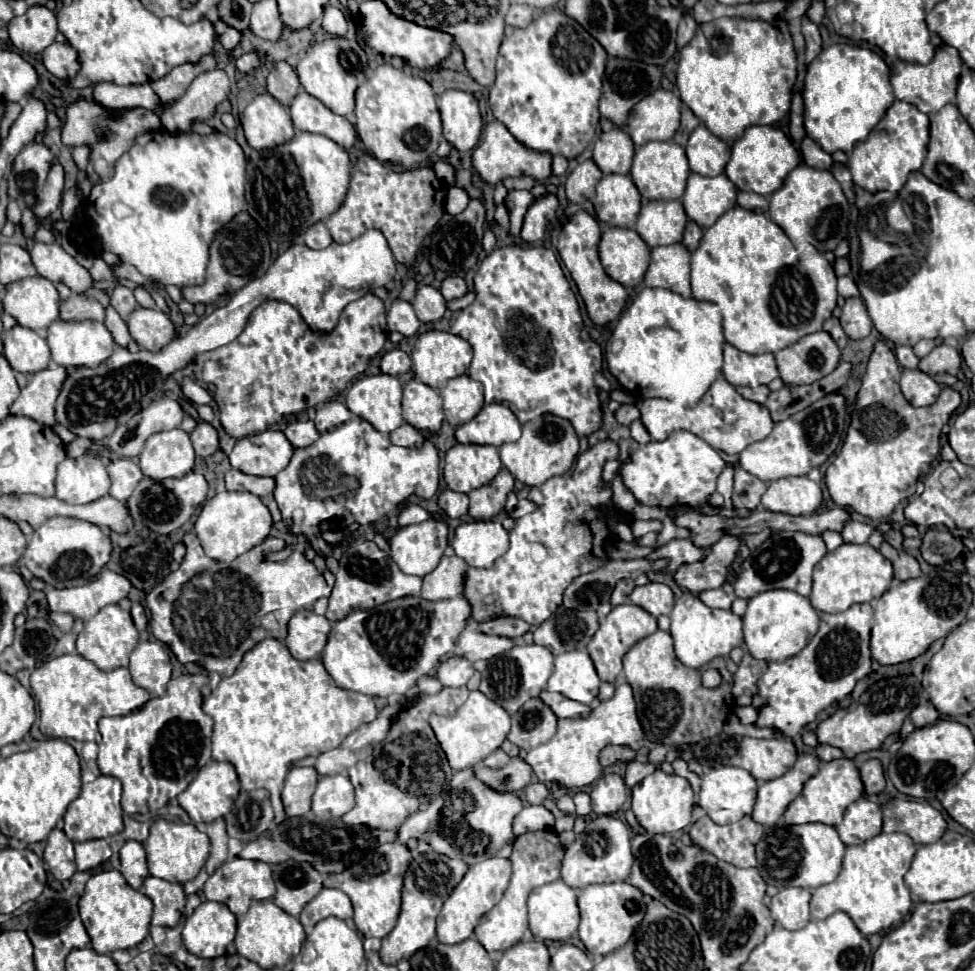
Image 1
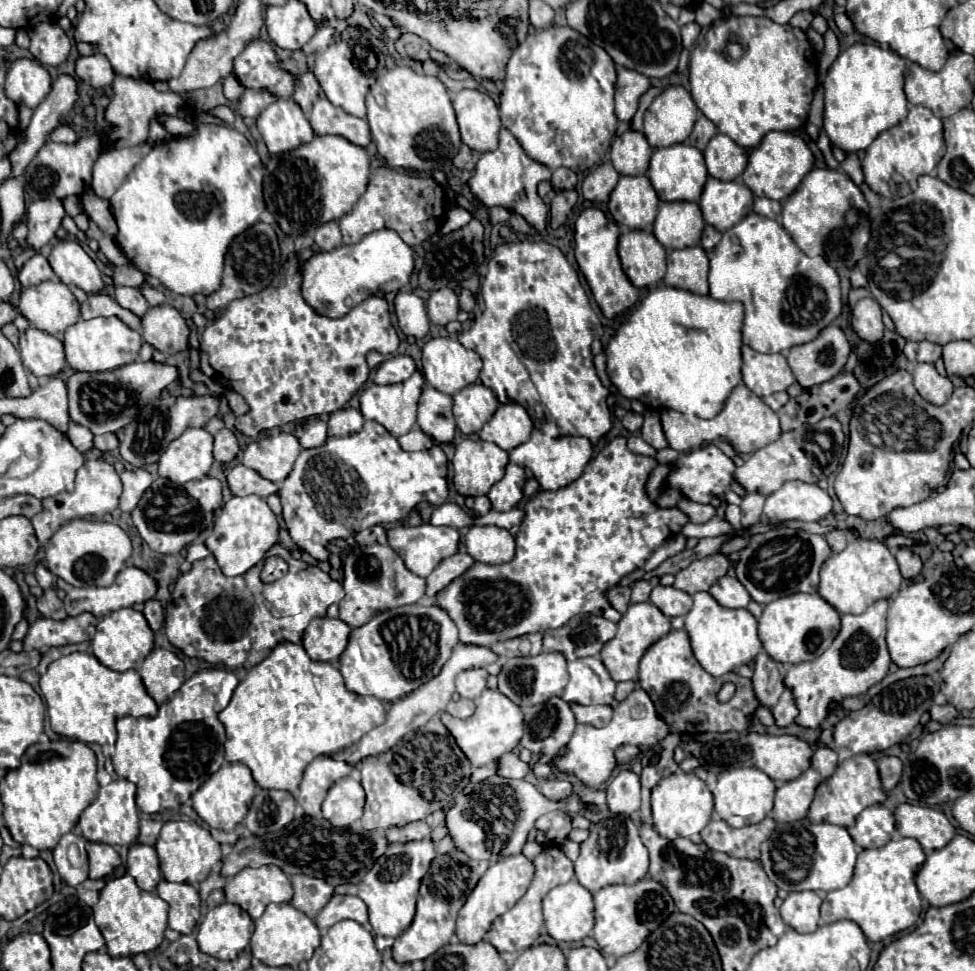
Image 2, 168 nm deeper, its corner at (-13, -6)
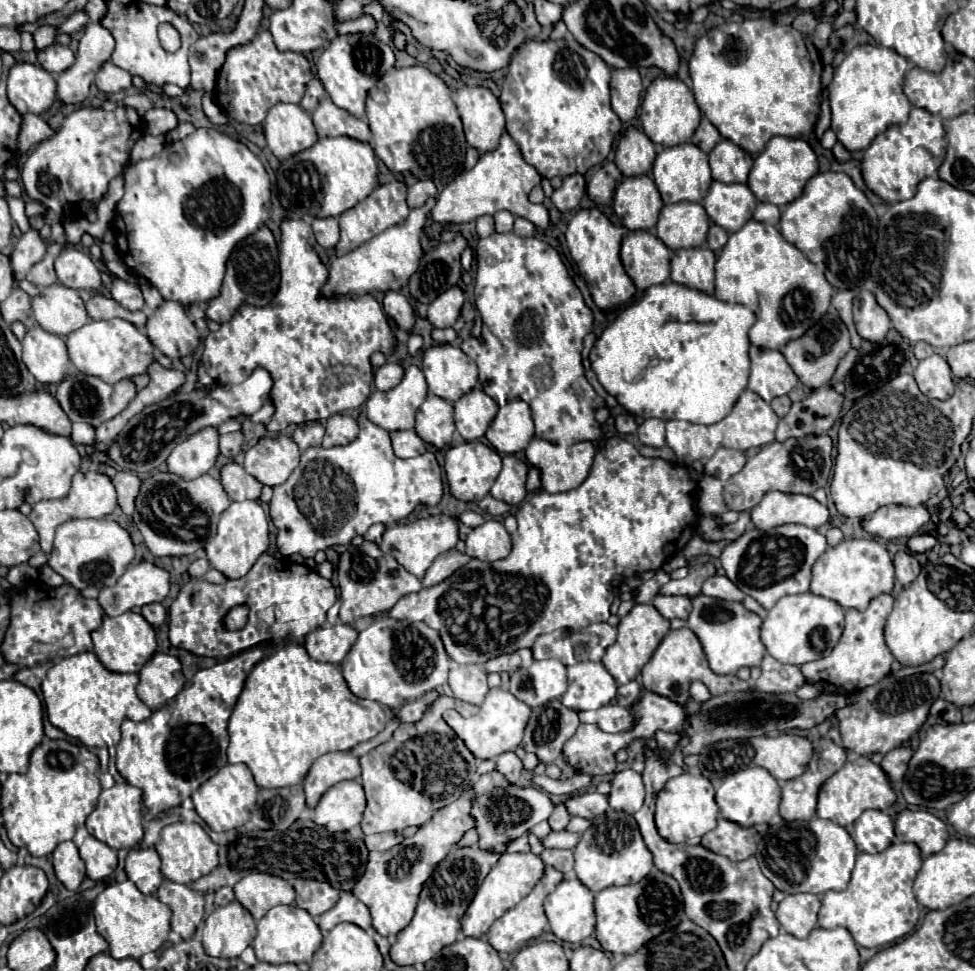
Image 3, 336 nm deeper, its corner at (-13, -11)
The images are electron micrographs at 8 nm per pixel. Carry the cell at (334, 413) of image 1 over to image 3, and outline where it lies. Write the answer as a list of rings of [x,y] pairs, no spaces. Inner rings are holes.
[[[331,415],[325,421],[323,447],[347,445],[359,435],[359,423],[351,415]]]

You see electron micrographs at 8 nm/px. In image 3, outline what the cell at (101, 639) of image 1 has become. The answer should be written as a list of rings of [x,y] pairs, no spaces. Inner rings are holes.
[[[127,611],[119,617],[103,617],[103,623],[99,629],[91,633],[93,637],[93,647],[97,659],[115,673],[137,673],[155,653],[157,649],[157,639],[153,627],[143,619],[143,615]]]

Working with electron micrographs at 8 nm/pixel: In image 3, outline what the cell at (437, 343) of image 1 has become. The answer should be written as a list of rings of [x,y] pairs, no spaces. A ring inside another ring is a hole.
[[[433,345],[423,351],[421,365],[429,389],[451,403],[477,385],[477,365],[455,345]]]

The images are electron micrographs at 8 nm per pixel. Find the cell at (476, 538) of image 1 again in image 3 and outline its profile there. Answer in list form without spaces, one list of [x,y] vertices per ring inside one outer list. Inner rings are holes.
[[[485,521],[465,539],[467,555],[479,561],[499,561],[511,553],[511,535],[499,521]]]

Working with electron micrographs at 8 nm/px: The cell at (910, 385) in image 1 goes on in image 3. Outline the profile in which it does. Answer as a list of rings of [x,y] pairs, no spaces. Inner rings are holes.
[[[931,355],[919,361],[913,373],[919,389],[929,399],[949,399],[953,395],[953,379],[947,361],[941,355]]]

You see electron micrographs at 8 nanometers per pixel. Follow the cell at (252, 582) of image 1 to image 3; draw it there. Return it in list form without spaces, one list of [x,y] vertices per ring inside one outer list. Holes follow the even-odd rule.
[[[263,553],[243,579],[225,581],[223,585],[213,585],[203,579],[187,581],[169,607],[169,641],[173,647],[185,649],[193,655],[227,661],[267,641],[277,645],[281,639],[303,639],[309,631],[325,625],[325,613],[335,601],[335,587],[317,571],[311,571],[299,563],[285,563],[269,553]],[[235,605],[247,605],[249,619],[243,629],[229,631],[225,629],[223,619]],[[265,607],[275,607],[277,621],[273,625],[264,623],[267,622]],[[260,615],[264,615],[264,619],[261,620]]]

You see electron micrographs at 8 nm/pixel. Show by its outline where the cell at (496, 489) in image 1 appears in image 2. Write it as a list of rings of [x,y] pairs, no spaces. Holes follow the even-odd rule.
[[[509,462],[505,476],[487,494],[493,508],[499,512],[515,508],[523,498],[523,484],[525,484],[525,470]]]

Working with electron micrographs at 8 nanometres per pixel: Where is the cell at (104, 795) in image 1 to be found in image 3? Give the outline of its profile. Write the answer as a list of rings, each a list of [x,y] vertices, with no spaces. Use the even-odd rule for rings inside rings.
[[[119,783],[111,789],[103,789],[99,795],[99,803],[95,811],[87,817],[85,827],[89,835],[103,841],[111,849],[133,849],[143,839],[143,827],[141,827],[141,789]]]

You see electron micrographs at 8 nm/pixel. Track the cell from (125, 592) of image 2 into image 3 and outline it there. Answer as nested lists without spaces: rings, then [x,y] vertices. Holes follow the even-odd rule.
[[[139,563],[139,565],[131,565],[123,573],[123,577],[117,581],[115,587],[103,587],[97,601],[103,607],[105,615],[115,617],[115,615],[123,615],[131,611],[133,607],[143,607],[147,603],[163,601],[167,593],[169,593],[169,573],[165,569],[159,569],[153,563]]]

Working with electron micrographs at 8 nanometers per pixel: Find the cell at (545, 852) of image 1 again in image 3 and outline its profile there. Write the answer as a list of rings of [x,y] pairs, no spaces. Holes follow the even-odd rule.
[[[547,865],[547,867],[545,867],[545,875],[543,875],[541,881],[533,887],[533,891],[531,891],[517,907],[509,909],[503,917],[499,917],[499,919],[491,925],[491,929],[489,929],[489,933],[487,933],[487,941],[489,941],[499,953],[517,953],[521,947],[527,945],[527,941],[537,939],[537,937],[543,933],[545,925],[547,925],[547,917],[545,917],[545,913],[543,913],[543,901],[545,901],[545,897],[547,897],[561,881],[565,881],[565,875],[563,875],[561,871],[557,871],[555,867]]]

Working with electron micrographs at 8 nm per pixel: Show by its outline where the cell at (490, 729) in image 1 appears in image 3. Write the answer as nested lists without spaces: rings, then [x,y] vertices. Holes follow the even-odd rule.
[[[489,689],[477,715],[463,719],[457,711],[445,711],[443,719],[457,733],[457,737],[463,739],[463,743],[475,755],[475,759],[483,761],[483,759],[495,759],[497,755],[507,753],[507,751],[515,751],[521,745],[529,713],[531,713],[531,707],[527,707],[523,701],[515,699],[509,691]]]

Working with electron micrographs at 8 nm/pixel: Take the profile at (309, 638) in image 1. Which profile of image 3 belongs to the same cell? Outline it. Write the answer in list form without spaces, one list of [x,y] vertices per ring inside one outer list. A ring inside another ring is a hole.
[[[337,623],[333,627],[319,627],[305,637],[305,649],[315,661],[339,665],[353,647],[357,631],[351,625]]]

